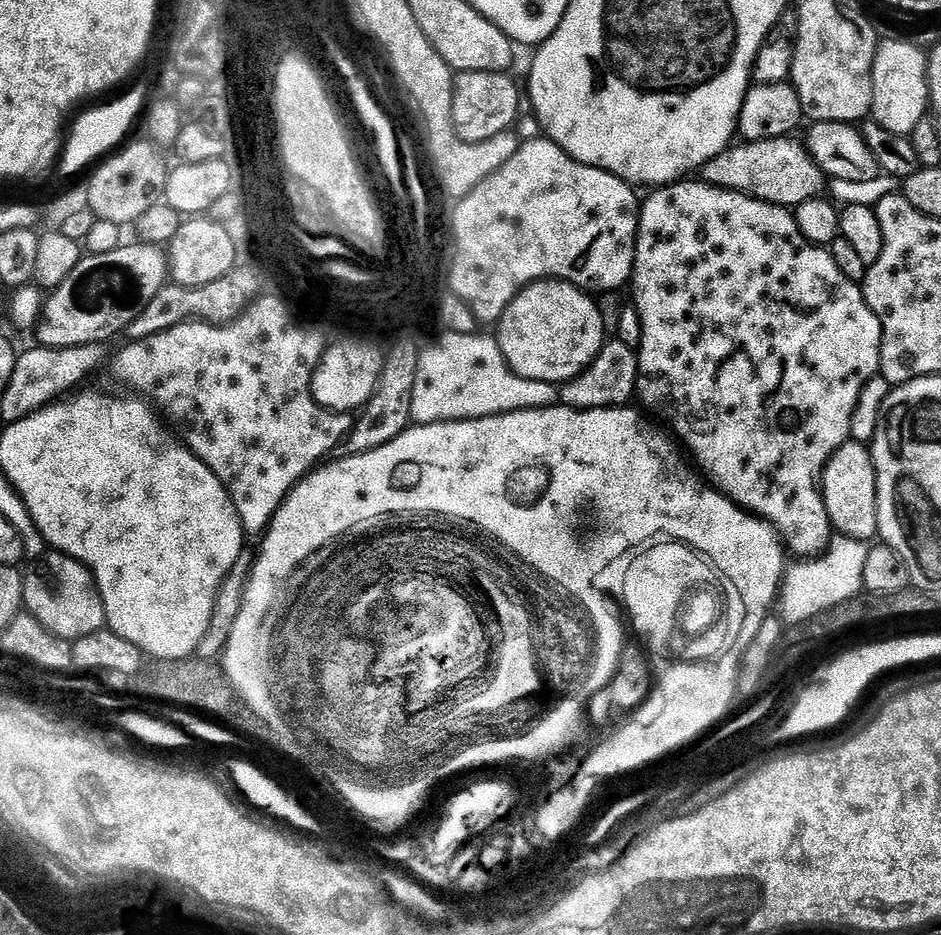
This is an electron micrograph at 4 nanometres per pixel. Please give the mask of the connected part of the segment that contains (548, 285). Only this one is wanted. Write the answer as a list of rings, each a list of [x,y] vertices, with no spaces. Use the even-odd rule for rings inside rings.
[[[551,278],[538,280],[521,290],[500,315],[496,330],[494,339],[516,373],[522,378],[534,378],[557,386],[584,371],[606,342],[596,300],[567,280]]]

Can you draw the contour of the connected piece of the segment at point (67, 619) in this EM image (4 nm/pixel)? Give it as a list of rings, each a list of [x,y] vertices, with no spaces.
[[[45,550],[29,564],[32,565],[22,572],[23,607],[27,615],[42,622],[42,626],[46,626],[50,634],[64,640],[76,641],[105,627],[104,603],[100,591],[96,589],[96,580],[86,565],[55,550]]]

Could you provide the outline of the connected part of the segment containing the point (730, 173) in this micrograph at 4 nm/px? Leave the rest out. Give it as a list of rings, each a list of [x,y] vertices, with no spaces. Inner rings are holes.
[[[780,136],[776,140],[754,140],[738,144],[725,148],[703,166],[703,179],[713,188],[743,192],[745,196],[755,196],[758,200],[780,204],[789,210],[821,195],[820,187],[826,183],[826,177],[801,141],[799,144],[796,138]]]

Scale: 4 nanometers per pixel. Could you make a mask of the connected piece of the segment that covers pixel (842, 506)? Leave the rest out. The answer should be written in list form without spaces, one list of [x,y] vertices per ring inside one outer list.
[[[849,442],[841,445],[829,457],[828,464],[824,467],[822,491],[828,511],[828,523],[839,535],[856,542],[864,542],[862,540],[875,537],[879,533],[876,467],[871,451],[865,445]]]

